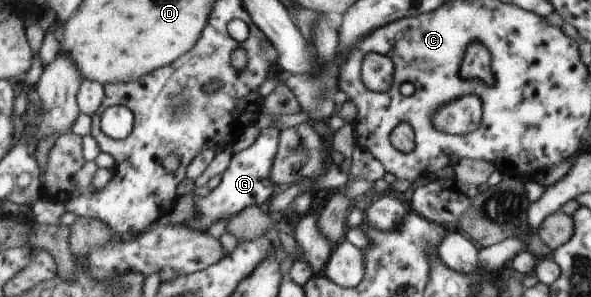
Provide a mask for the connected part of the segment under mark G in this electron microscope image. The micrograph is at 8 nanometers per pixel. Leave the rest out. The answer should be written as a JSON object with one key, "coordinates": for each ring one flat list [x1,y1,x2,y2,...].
{"coordinates":[[266,127,250,147,232,154,228,167,222,173,218,185,211,189,203,198,194,198,196,215,190,221,180,223,180,225,190,227,190,229,196,229,200,233,206,233,215,220,229,220,230,217,240,213,246,207,252,207,252,205,260,207,264,203,267,204,270,197,278,190,270,183,270,179,268,179,268,173,270,173,270,167,272,167,272,159,276,155,278,134,278,129]]}

